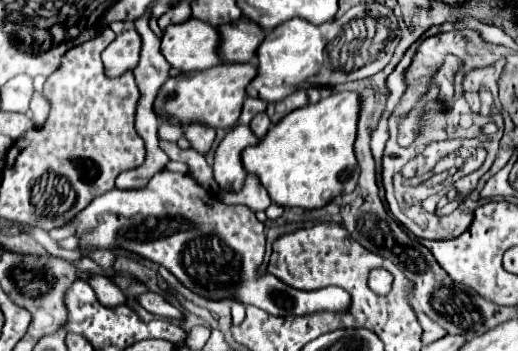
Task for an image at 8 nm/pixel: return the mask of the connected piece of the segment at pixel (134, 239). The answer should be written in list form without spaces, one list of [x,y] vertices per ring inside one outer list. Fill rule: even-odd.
[[[160,171],[156,173],[144,189],[120,191],[112,189],[96,197],[88,207],[84,207],[74,219],[64,227],[74,227],[78,237],[78,251],[88,253],[92,249],[126,249],[140,255],[152,263],[166,267],[178,281],[190,291],[206,299],[234,299],[242,305],[256,305],[270,315],[306,315],[314,311],[344,311],[350,303],[350,295],[340,287],[326,287],[318,291],[300,291],[282,283],[272,273],[260,275],[260,265],[266,253],[266,227],[256,219],[256,215],[244,205],[228,205],[218,201],[212,191],[200,187],[192,177],[184,173]]]

